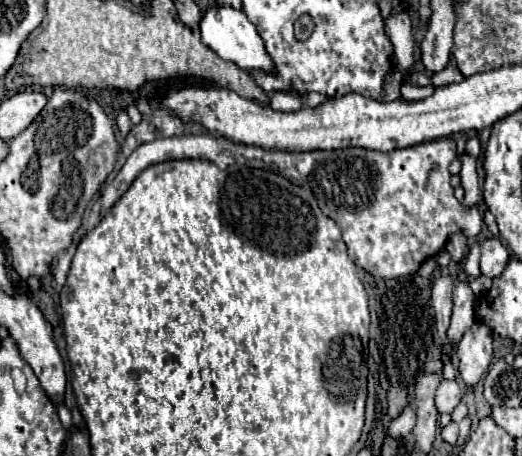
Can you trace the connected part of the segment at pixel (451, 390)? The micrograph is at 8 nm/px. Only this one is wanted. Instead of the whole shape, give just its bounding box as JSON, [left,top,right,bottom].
[434,380,462,414]

